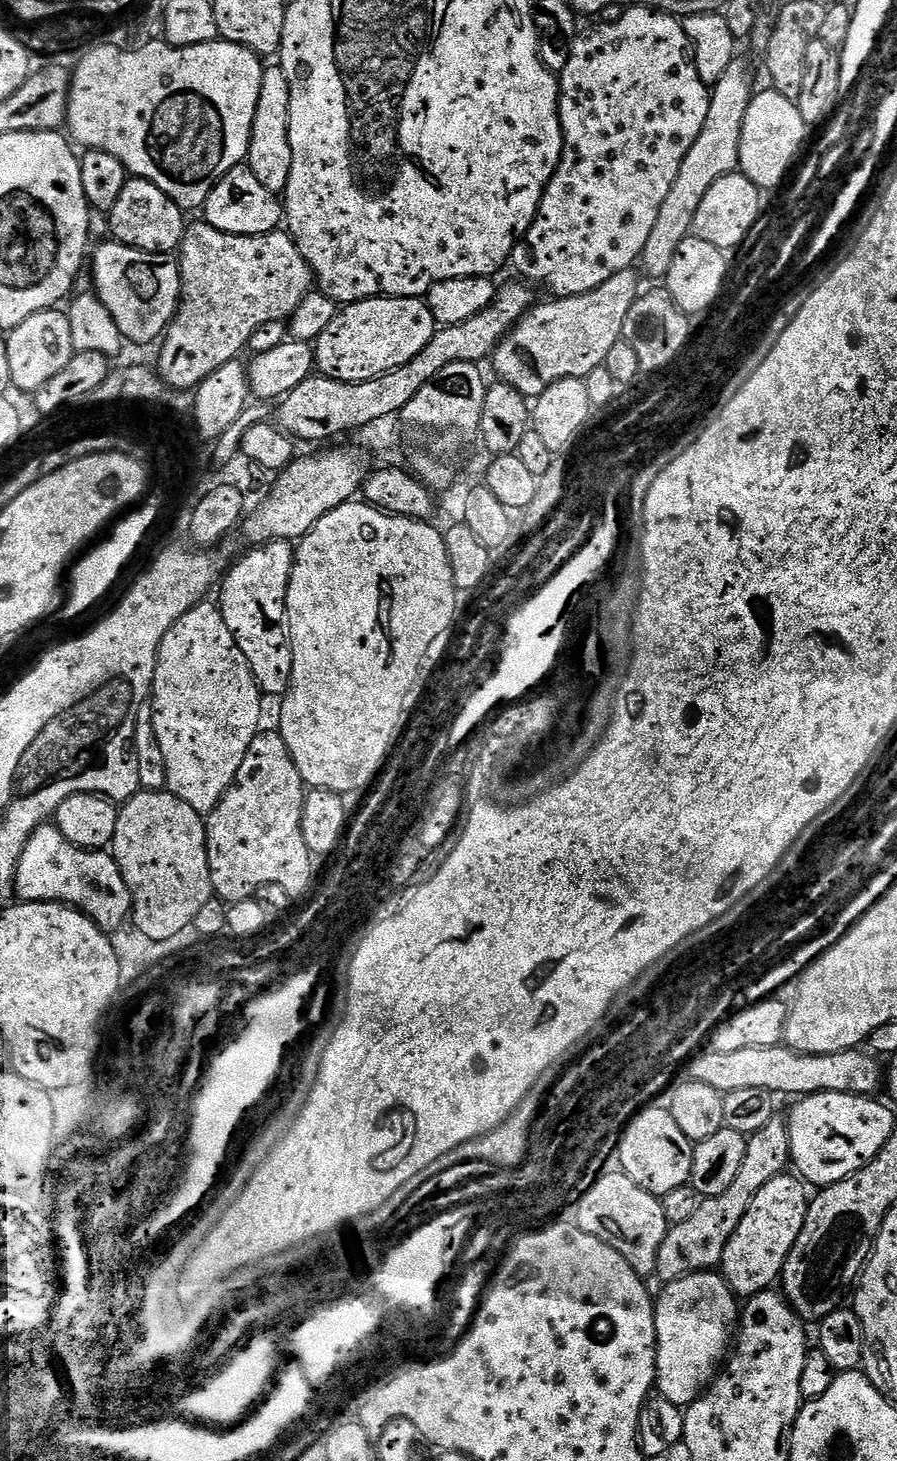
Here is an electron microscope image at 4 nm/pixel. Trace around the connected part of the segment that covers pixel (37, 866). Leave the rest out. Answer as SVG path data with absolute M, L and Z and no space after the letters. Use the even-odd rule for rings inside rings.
M52 822L41 824L30 834L16 863L14 892L24 902L55 900L57 904L77 908L109 934L123 929L132 914L132 895L111 851L74 846Z

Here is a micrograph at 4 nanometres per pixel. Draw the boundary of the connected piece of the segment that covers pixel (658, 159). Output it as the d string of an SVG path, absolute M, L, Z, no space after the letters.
M630 8L625 10L622 18L614 25L597 23L588 33L577 35L574 46L570 50L570 62L558 74L560 81L560 125L564 131L564 149L562 158L554 170L548 185L544 187L544 197L538 206L538 214L526 230L526 234L516 244L510 261L528 280L541 284L552 291L553 297L581 296L602 282L610 282L614 274L627 272L640 259L642 250L650 239L650 230L654 230L654 222L658 218L658 210L662 210L662 202L666 194L670 194L670 186L674 186L674 178L678 178L678 170L682 170L682 162L686 162L686 154L690 154L690 146L702 134L702 126L706 126L706 114L710 114L709 85L698 78L696 63L692 61L692 43L686 38L683 23L677 17L654 8Z

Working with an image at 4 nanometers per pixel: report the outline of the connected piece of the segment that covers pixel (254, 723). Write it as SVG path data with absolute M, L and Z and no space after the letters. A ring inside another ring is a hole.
M208 603L196 604L186 614L182 614L182 618L178 618L178 622L174 622L174 626L170 626L166 638L162 638L160 652L156 655L156 673L152 679L150 697L150 702L154 706L154 734L158 734L158 746L162 746L162 754L166 757L167 791L182 798L182 802L186 802L186 806L190 806L201 814L213 812L220 799L226 794L226 790L230 790L230 786L238 774L238 766L242 766L242 758L246 754L250 742L254 742L257 732L262 728L262 724L260 724L262 693L250 670L250 662L246 662L246 654L242 654L242 650L238 650L238 642L234 642L234 634L230 634L230 626L226 626L226 618L222 618L219 607L215 603Z

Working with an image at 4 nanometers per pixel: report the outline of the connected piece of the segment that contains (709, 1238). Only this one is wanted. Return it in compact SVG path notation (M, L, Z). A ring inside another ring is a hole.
M783 1119L766 1122L762 1130L753 1132L748 1137L746 1158L742 1158L742 1170L738 1170L738 1178L734 1178L730 1190L701 1199L698 1210L694 1210L694 1215L688 1221L669 1227L662 1242L662 1250L658 1250L655 1275L661 1276L661 1281L671 1282L695 1272L713 1271L726 1250L726 1242L734 1238L738 1222L746 1218L746 1210L750 1210L754 1194L758 1194L758 1190L762 1190L762 1186L766 1186L766 1182L770 1182L775 1176L785 1175L791 1159L788 1126Z

